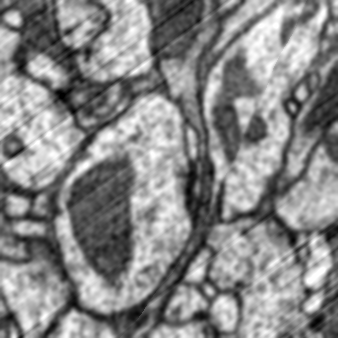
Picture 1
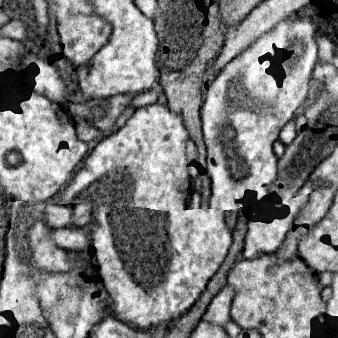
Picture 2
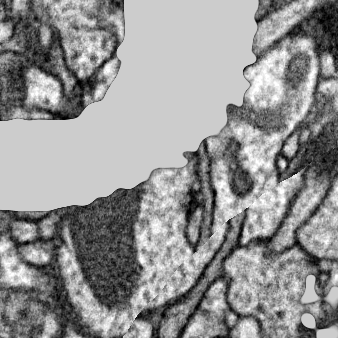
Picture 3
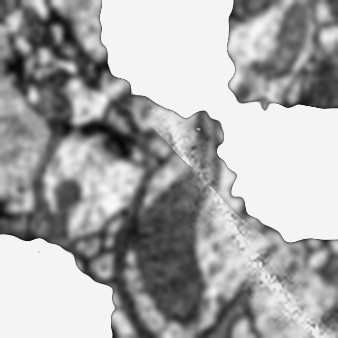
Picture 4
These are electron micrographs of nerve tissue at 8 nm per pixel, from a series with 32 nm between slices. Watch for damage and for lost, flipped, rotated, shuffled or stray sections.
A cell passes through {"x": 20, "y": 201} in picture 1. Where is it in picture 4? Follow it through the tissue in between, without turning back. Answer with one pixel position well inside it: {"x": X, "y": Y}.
{"x": 90, "y": 247}

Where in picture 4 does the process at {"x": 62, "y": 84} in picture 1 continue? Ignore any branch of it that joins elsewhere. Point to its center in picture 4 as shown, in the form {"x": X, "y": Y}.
{"x": 88, "y": 106}

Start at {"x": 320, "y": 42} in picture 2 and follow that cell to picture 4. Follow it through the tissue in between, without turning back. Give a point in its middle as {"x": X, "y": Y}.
{"x": 325, "y": 16}

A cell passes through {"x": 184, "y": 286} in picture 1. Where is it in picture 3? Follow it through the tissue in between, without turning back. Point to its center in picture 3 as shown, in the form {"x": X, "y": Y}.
{"x": 202, "y": 330}

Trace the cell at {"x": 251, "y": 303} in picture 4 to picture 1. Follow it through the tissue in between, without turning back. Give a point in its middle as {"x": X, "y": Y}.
{"x": 254, "y": 258}

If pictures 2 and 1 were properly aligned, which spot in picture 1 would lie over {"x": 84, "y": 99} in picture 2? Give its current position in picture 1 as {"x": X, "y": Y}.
{"x": 83, "y": 86}

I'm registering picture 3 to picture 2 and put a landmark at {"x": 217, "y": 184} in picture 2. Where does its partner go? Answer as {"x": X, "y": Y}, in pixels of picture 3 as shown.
{"x": 220, "y": 197}

